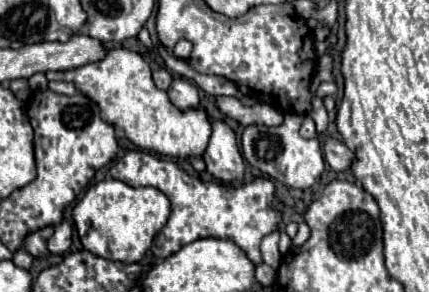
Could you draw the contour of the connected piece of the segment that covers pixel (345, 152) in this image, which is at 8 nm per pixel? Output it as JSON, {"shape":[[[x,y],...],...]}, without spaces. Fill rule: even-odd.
{"shape":[[[331,136],[323,138],[323,154],[335,172],[347,170],[351,166],[351,160],[353,160],[353,152],[343,142],[339,142]]]}

